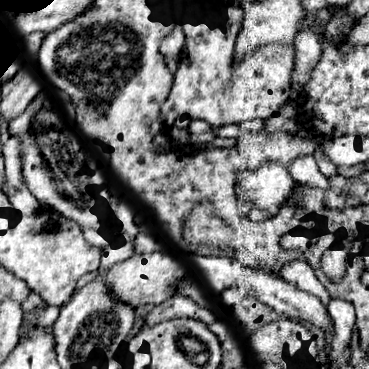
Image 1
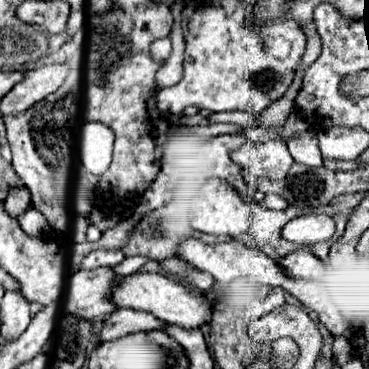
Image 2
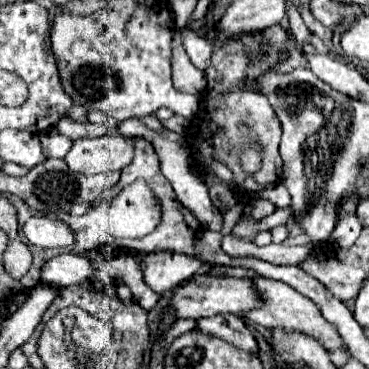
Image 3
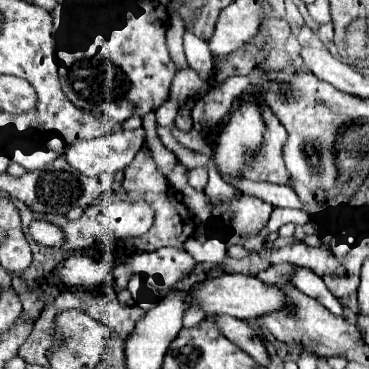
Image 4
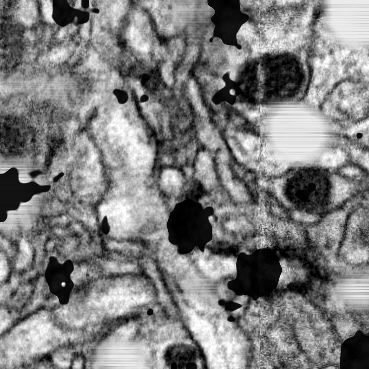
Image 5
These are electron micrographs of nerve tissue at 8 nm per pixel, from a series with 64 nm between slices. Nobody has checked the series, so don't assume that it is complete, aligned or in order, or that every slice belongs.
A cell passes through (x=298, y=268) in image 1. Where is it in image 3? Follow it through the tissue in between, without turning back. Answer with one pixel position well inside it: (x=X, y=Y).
(x=66, y=271)

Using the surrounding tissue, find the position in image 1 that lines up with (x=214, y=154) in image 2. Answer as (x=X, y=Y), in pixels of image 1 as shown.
(x=204, y=170)

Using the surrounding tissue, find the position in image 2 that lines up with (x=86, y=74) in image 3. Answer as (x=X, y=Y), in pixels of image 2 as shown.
(x=270, y=72)

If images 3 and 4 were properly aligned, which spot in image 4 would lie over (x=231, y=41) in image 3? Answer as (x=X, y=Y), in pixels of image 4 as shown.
(x=231, y=41)

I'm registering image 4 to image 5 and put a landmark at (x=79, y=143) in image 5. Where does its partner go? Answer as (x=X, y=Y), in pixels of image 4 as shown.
(x=289, y=143)

